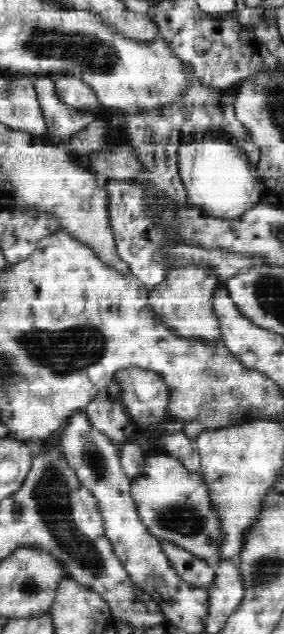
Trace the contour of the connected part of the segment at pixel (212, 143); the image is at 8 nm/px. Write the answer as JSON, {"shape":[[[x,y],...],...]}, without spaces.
{"shape":[[[213,132],[199,136],[193,141],[183,144],[179,149],[179,175],[184,183],[189,203],[206,214],[216,218],[233,219],[243,215],[245,211],[256,207],[262,202],[262,193],[258,189],[256,166],[249,162],[242,149],[229,142],[224,135]]]}

